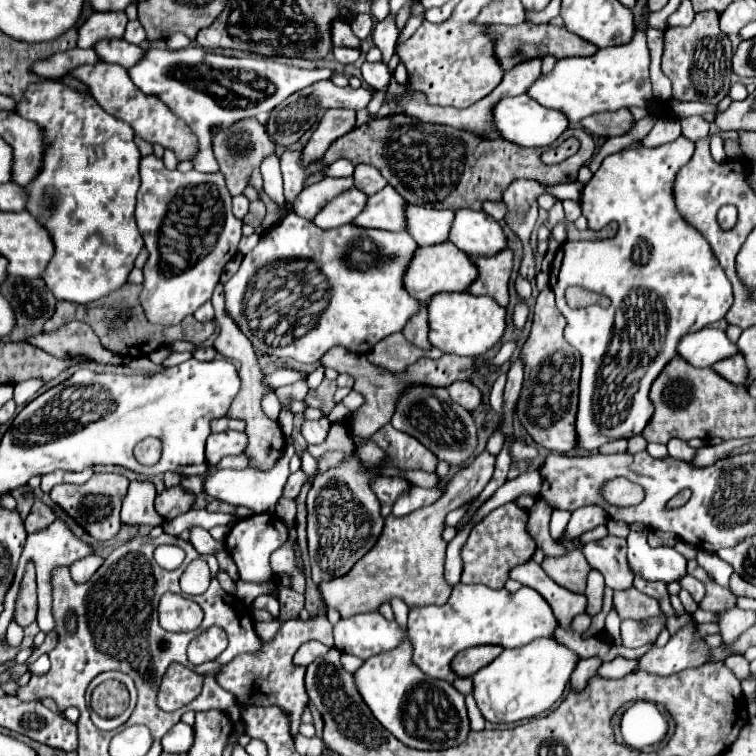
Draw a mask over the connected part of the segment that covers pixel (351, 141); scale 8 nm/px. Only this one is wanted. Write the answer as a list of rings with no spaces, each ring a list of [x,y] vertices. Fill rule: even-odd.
[[[385,116],[373,118],[371,122],[337,138],[323,158],[327,162],[349,158],[355,166],[375,166],[409,204],[451,210],[481,210],[485,200],[501,200],[501,194],[517,178],[533,178],[543,184],[577,180],[579,168],[589,162],[595,152],[595,142],[581,128],[569,128],[561,142],[569,136],[575,136],[581,142],[579,152],[561,164],[549,166],[541,160],[545,148],[525,148],[505,138],[479,138],[447,126],[421,124],[407,116]]]

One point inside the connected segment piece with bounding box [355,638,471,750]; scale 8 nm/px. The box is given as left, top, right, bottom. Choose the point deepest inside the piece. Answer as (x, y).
(424, 713)

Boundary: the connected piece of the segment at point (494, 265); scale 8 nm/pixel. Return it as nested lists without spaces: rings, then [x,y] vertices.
[[[505,248],[493,258],[477,258],[477,268],[481,274],[477,282],[469,288],[475,296],[491,296],[501,306],[509,304],[509,278],[513,272],[513,250]]]

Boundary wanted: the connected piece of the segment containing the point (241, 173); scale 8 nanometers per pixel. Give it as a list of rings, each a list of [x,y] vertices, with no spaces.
[[[247,118],[247,120],[235,122],[229,128],[215,130],[213,150],[215,150],[215,158],[219,162],[221,172],[225,174],[229,192],[233,196],[237,196],[237,194],[243,194],[243,190],[249,186],[251,174],[253,174],[253,170],[257,170],[261,166],[263,158],[275,154],[275,144],[269,140],[269,136],[265,132],[265,126],[261,126],[255,118]]]

